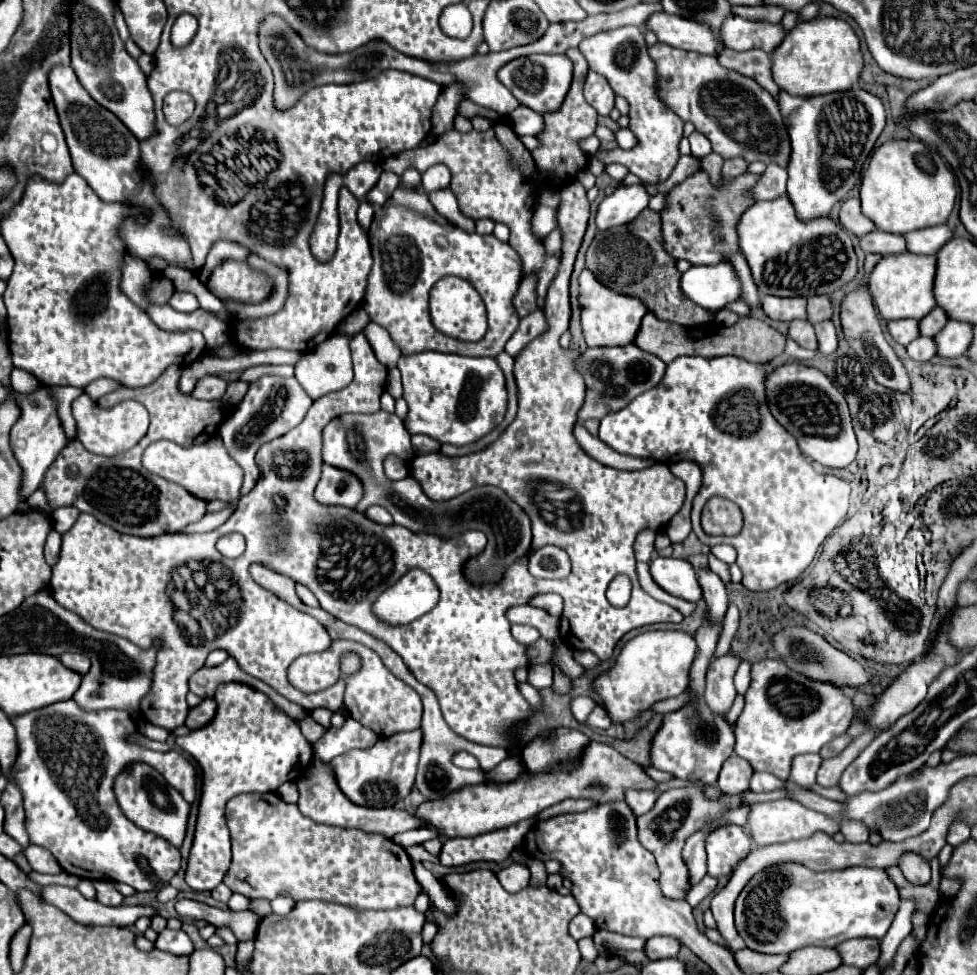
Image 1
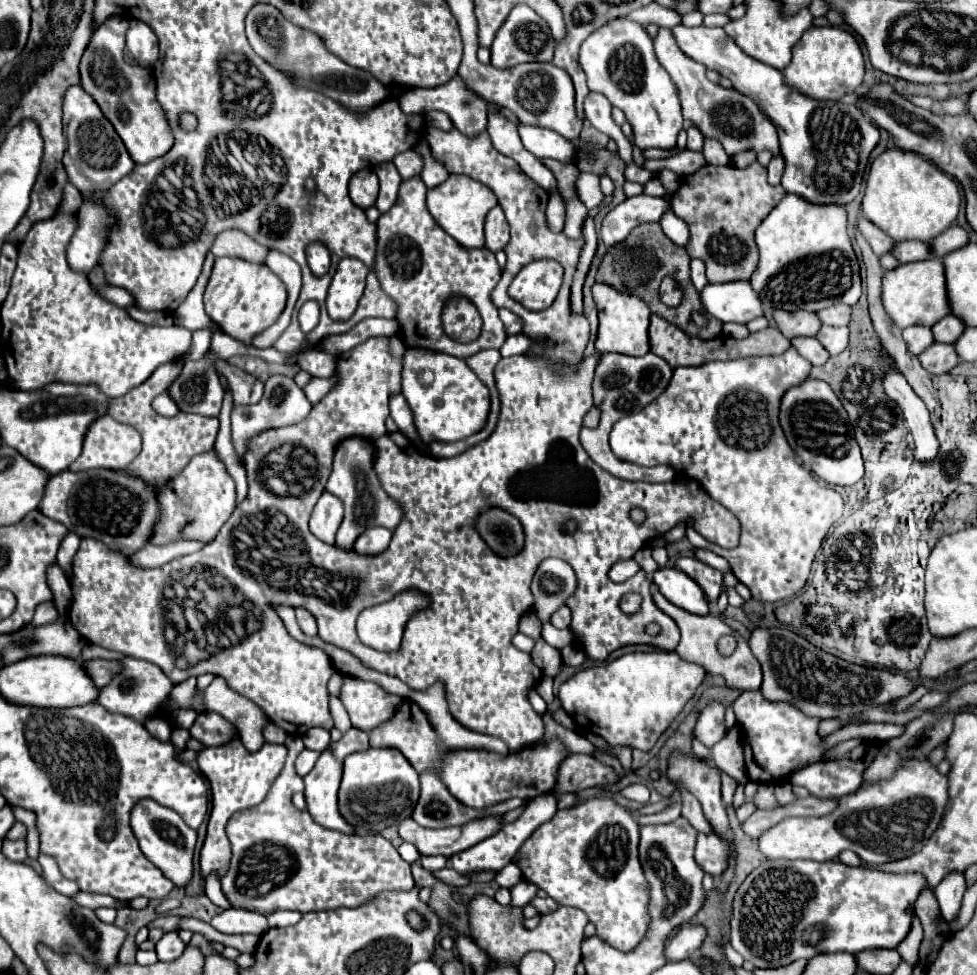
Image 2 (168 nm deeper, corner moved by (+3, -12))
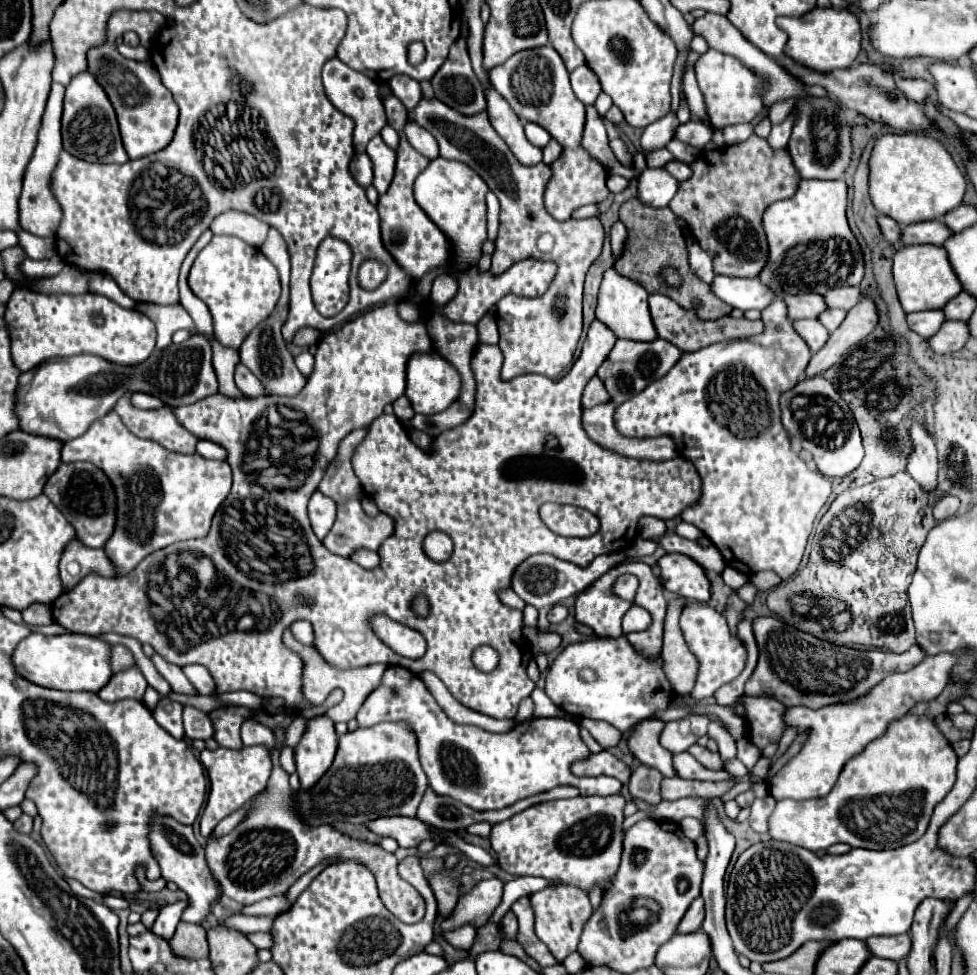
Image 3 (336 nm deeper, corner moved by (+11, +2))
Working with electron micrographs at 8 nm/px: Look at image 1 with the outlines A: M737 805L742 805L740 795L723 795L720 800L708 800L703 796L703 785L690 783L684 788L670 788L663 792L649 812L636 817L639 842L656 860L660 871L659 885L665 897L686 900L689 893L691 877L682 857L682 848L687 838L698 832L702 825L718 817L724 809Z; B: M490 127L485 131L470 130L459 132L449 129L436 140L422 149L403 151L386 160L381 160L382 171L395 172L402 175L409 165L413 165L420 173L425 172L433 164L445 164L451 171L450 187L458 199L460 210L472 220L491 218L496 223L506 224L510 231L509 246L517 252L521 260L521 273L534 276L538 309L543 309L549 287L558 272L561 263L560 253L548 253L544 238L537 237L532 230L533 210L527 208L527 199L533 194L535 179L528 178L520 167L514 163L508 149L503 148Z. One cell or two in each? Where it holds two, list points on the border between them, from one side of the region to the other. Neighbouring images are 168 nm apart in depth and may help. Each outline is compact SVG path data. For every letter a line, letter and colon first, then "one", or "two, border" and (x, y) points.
A: one
B: one

